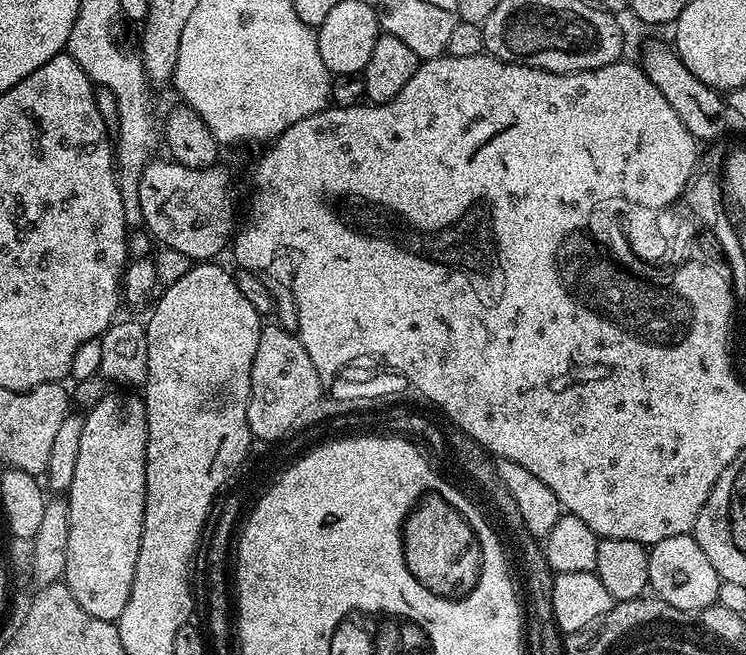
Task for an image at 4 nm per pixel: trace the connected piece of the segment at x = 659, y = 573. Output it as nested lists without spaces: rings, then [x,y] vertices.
[[[695,535],[675,536],[651,545],[648,553],[650,574],[648,575],[649,589],[666,602],[677,613],[692,612],[698,614],[706,606],[716,603],[720,575],[710,566],[710,558],[698,546]]]

